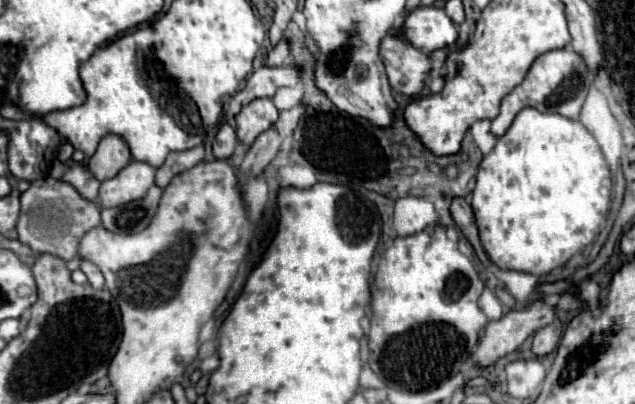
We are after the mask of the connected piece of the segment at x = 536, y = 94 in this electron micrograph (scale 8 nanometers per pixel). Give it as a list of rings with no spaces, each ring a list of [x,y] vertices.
[[[571,48],[553,50],[553,52],[539,56],[533,62],[531,70],[527,72],[525,80],[511,94],[507,94],[503,98],[499,116],[495,120],[491,120],[491,134],[497,138],[503,136],[507,132],[507,128],[511,126],[511,122],[515,120],[515,116],[527,106],[537,108],[539,112],[553,112],[553,114],[561,114],[571,120],[577,120],[583,100],[587,96],[589,84],[591,84],[591,78],[587,74],[587,66],[585,66],[583,58],[577,52],[573,52]]]

